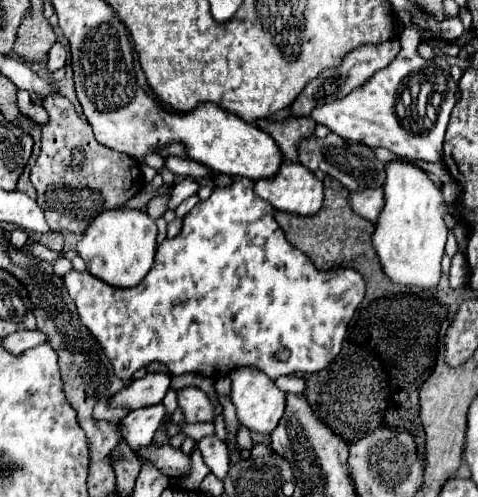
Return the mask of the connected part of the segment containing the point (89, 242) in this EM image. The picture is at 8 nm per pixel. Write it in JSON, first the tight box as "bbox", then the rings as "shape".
{"bbox":[77,208,157,288],"shape":[[[115,208],[101,212],[83,238],[77,242],[77,254],[87,264],[87,270],[117,288],[133,288],[139,284],[153,266],[155,250],[157,250],[157,224],[143,210]]]}

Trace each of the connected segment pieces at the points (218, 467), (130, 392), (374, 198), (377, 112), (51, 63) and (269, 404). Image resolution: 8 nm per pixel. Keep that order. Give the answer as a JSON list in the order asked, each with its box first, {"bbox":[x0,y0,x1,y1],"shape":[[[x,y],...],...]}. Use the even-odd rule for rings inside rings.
[{"bbox":[197,436,229,480],"shape":[[[205,436],[197,442],[197,448],[201,450],[203,460],[211,468],[211,472],[223,480],[225,470],[229,470],[229,450],[226,444],[223,444],[217,436]]]},{"bbox":[109,374,169,410],"shape":[[[147,374],[139,380],[133,380],[129,386],[121,388],[117,394],[109,396],[109,408],[137,410],[145,406],[159,404],[169,390],[167,374]]]},{"bbox":[351,190,385,220],"shape":[[[369,190],[369,192],[359,192],[359,194],[351,194],[351,204],[355,212],[361,212],[361,216],[369,218],[369,220],[377,220],[385,200],[383,200],[383,190]]]},{"bbox":[311,28,457,162],"shape":[[[405,28],[399,41],[400,52],[387,68],[379,70],[367,84],[355,88],[345,98],[313,108],[311,118],[345,140],[387,148],[409,160],[439,162],[449,114],[457,102],[457,84],[449,74],[445,58],[425,60],[419,56],[417,48],[422,37],[416,30]]]},{"bbox":[47,44,67,72],"shape":[[[55,44],[51,50],[49,50],[49,58],[47,58],[47,72],[55,72],[59,68],[65,66],[65,60],[67,60],[67,52],[63,48],[63,44]]]},{"bbox":[229,366,285,432],"shape":[[[241,366],[229,372],[231,376],[231,402],[237,408],[237,418],[239,424],[247,426],[249,430],[255,432],[273,432],[273,428],[279,424],[283,412],[285,412],[285,392],[281,392],[275,382],[265,376],[261,370],[257,368],[249,368],[249,366]]]}]

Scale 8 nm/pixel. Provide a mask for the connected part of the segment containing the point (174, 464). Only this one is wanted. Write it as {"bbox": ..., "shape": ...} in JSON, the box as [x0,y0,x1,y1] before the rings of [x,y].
{"bbox":[135,444,191,478],"shape":[[[171,444],[139,446],[135,450],[135,454],[141,462],[151,462],[157,470],[163,470],[163,474],[169,478],[175,478],[181,472],[185,472],[185,474],[191,472],[191,458],[187,454],[183,454],[179,448],[173,448]]]}

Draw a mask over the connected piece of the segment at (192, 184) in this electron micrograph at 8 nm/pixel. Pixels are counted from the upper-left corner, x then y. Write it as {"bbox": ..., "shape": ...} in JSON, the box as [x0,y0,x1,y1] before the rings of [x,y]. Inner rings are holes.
{"bbox":[169,178,199,210],"shape":[[[189,178],[179,180],[179,182],[173,186],[171,194],[169,194],[169,208],[175,210],[185,198],[189,198],[191,194],[195,194],[197,188],[199,188],[199,184],[197,184],[195,180],[189,180]]]}

